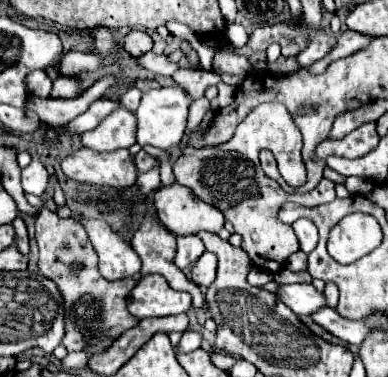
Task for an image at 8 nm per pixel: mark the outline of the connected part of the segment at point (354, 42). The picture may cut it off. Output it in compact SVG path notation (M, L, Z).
M344 30L344 32L338 36L336 48L334 48L334 56L328 56L328 60L330 60L330 58L342 58L342 56L354 54L356 50L360 50L362 46L366 46L370 40L372 40L372 36L358 34L358 32L352 32L352 30Z

